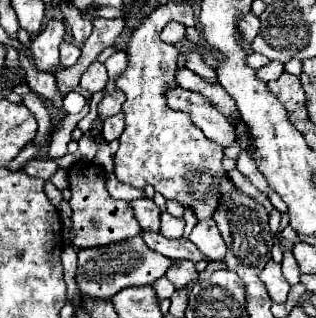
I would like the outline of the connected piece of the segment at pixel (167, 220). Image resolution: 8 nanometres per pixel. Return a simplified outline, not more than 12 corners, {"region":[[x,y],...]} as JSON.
{"region":[[162,213],[162,235],[180,239],[184,219]]}

